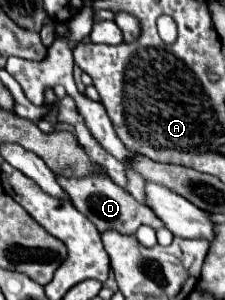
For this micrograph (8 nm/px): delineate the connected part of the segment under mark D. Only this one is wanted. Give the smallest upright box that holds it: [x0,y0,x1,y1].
[56,175,164,235]

